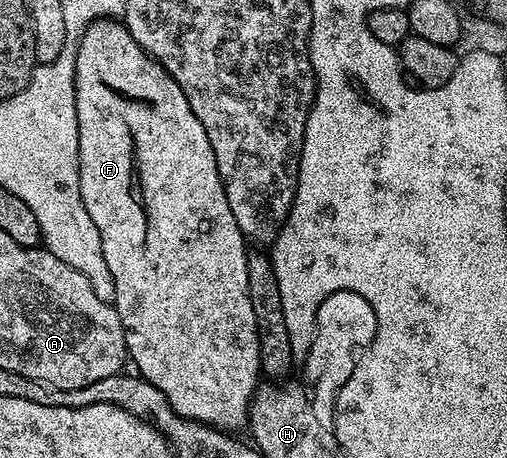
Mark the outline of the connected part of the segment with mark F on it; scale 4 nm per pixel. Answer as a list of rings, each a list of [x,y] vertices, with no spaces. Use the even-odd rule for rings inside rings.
[[[97,19],[85,31],[76,43],[75,57],[75,113],[79,129],[79,193],[83,197],[83,205],[87,205],[87,214],[95,221],[95,229],[99,229],[99,237],[103,241],[103,258],[111,269],[111,277],[115,281],[115,297],[113,306],[119,313],[119,321],[125,330],[125,350],[131,363],[134,363],[136,374],[140,375],[169,402],[169,408],[180,417],[191,423],[203,423],[206,427],[215,427],[226,433],[237,433],[249,422],[249,403],[253,393],[259,386],[261,374],[261,358],[259,357],[259,337],[255,325],[255,313],[251,310],[251,297],[247,297],[247,261],[250,252],[245,251],[247,240],[242,235],[235,221],[235,213],[231,213],[231,205],[227,201],[227,193],[223,189],[223,181],[219,169],[215,165],[215,153],[211,149],[211,141],[207,141],[207,133],[203,125],[199,125],[199,117],[191,113],[191,105],[187,105],[187,97],[183,97],[183,89],[163,69],[163,65],[150,57],[131,37],[128,27],[117,19]]]

